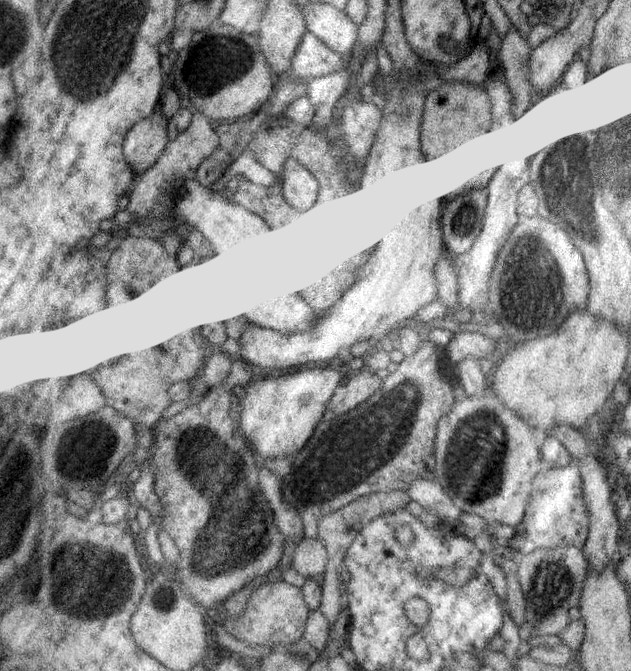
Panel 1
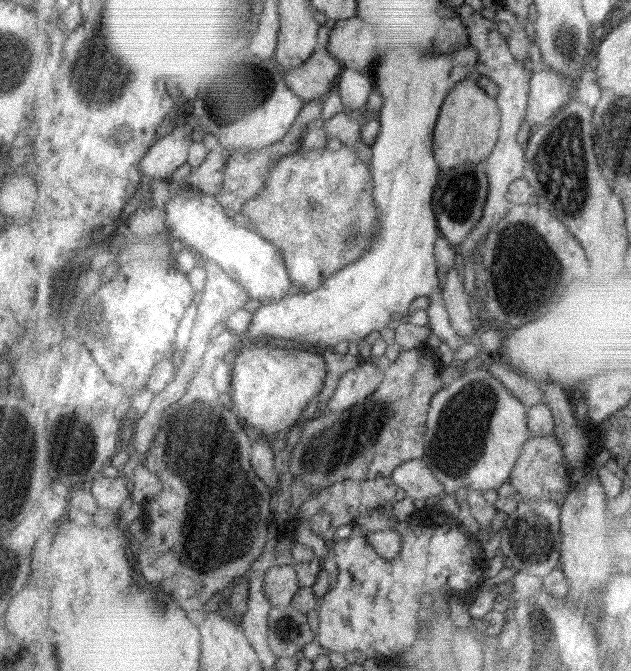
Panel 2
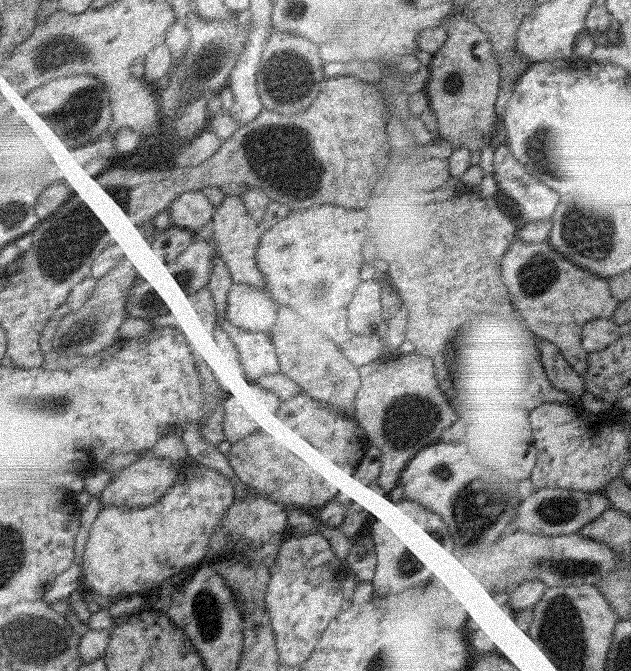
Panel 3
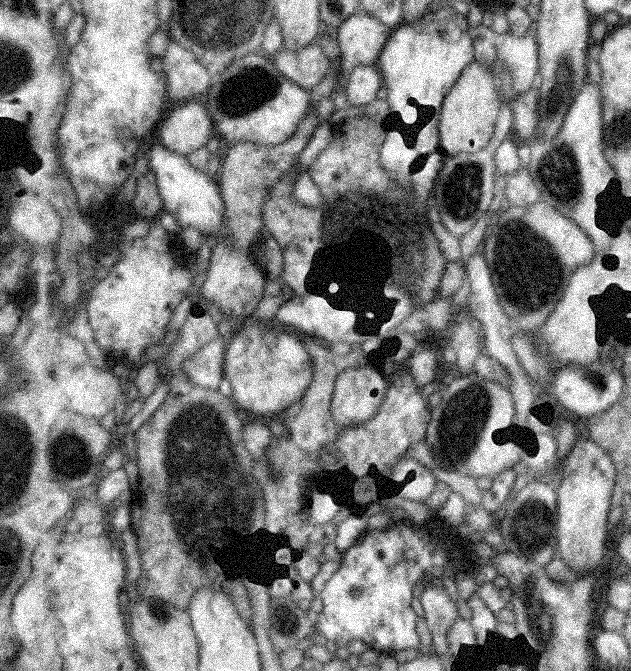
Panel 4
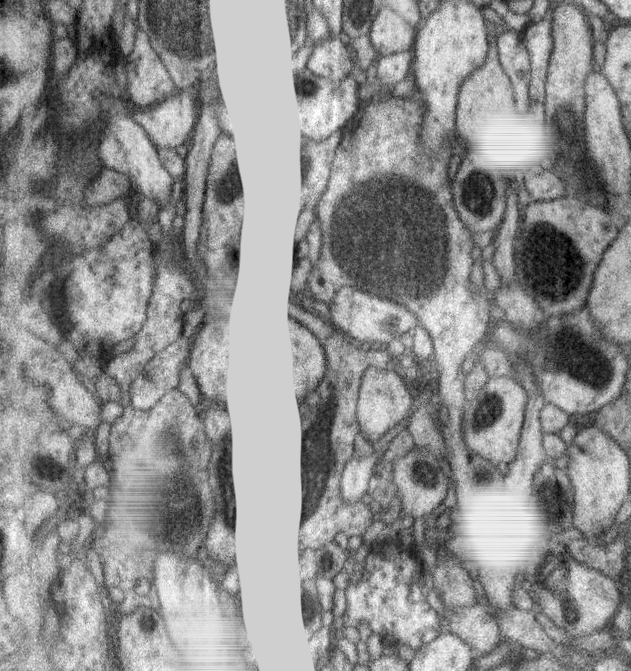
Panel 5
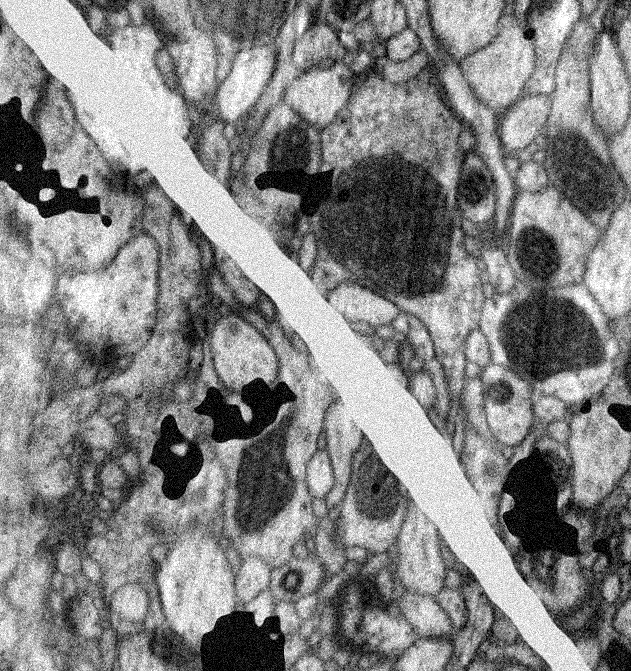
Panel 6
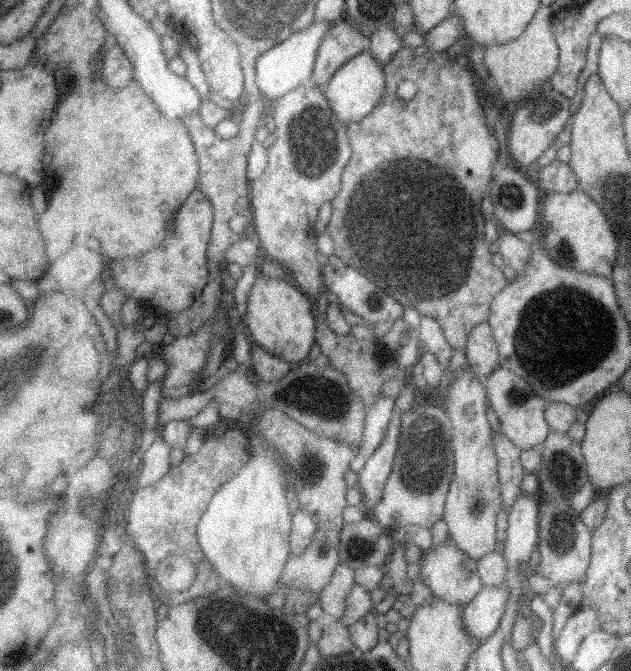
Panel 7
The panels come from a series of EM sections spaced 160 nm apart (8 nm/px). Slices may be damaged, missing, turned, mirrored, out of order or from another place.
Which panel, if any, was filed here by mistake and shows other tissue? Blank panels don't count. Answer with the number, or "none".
3

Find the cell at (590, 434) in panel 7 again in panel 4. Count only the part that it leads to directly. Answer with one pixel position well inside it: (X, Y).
(586, 495)

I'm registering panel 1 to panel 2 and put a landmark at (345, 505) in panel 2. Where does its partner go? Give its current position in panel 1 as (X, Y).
(350, 518)

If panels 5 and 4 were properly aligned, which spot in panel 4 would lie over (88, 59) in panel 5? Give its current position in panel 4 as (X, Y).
(105, 58)

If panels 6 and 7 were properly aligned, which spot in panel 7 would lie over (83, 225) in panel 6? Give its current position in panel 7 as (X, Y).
(130, 199)

